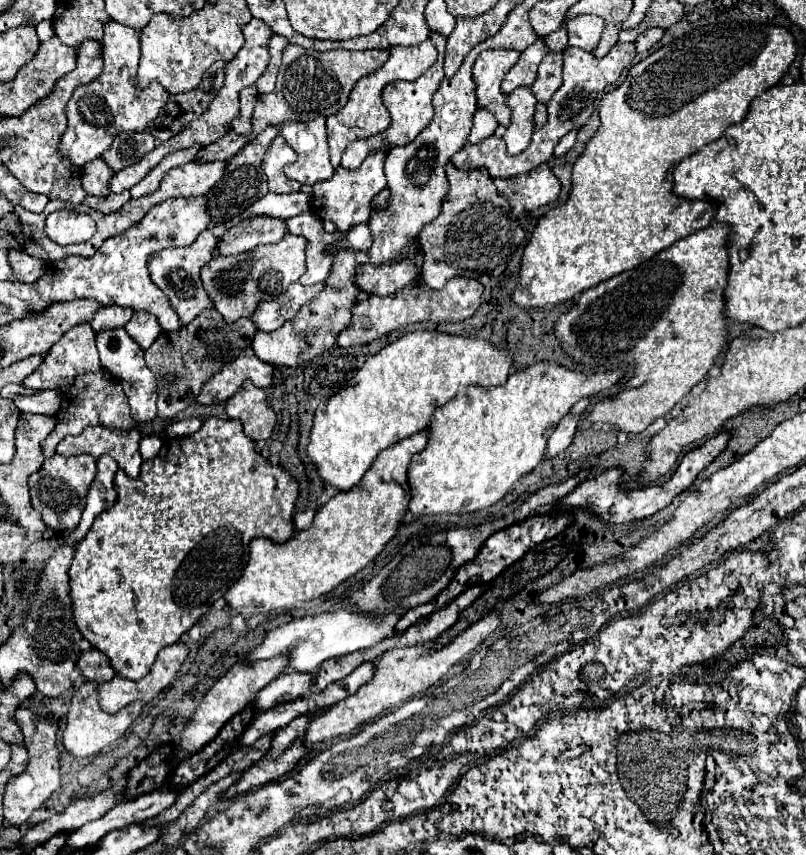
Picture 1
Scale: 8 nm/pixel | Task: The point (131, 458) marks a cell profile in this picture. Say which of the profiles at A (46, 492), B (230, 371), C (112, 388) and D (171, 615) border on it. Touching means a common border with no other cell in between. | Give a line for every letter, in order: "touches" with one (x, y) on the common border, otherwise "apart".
A: touches (77, 455)
B: apart
C: touches (92, 426)
D: touches (130, 476)

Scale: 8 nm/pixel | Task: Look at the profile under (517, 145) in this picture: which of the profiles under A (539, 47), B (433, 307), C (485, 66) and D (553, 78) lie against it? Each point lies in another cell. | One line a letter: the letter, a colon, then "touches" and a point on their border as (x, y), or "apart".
A: touches (518, 87)
B: apart
C: touches (510, 109)
D: touches (533, 94)

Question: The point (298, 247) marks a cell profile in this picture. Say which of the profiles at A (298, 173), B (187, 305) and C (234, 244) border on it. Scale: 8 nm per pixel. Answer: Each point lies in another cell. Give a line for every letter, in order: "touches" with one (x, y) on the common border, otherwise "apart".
A: apart
B: touches (203, 285)
C: touches (254, 247)

